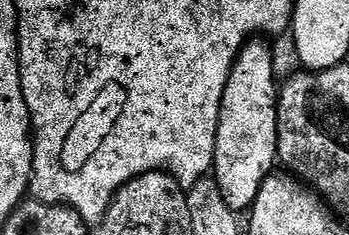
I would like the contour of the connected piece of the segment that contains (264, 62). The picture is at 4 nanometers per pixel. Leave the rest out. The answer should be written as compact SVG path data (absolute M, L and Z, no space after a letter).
M255 38L244 44L225 86L225 94L221 98L221 114L217 126L217 142L215 143L215 162L213 175L225 194L225 202L237 214L243 214L254 204L261 190L263 180L272 175L279 154L279 93L280 85L275 85L275 60L271 57L271 48L262 44L262 39Z

